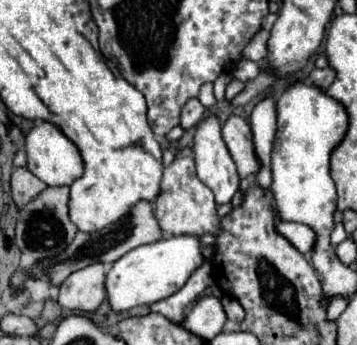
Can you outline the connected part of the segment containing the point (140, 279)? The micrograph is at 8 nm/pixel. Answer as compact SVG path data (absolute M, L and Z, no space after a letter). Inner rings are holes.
M190 235L160 239L156 243L148 243L128 251L110 267L106 275L106 293L110 307L114 311L128 311L132 307L152 305L174 295L188 281L192 271L200 267L202 259L204 257L200 253L200 241L198 237Z

